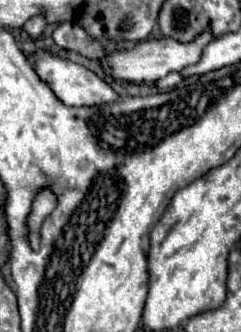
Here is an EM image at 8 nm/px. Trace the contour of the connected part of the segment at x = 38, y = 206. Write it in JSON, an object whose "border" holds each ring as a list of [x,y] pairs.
{"border":[[[47,188],[41,190],[35,200],[33,200],[33,210],[29,214],[29,242],[33,248],[39,248],[39,228],[41,222],[45,220],[45,216],[49,216],[53,212],[53,208],[57,206],[57,200],[53,196],[53,192],[49,192]]]}

